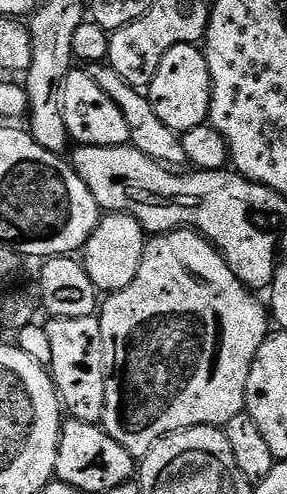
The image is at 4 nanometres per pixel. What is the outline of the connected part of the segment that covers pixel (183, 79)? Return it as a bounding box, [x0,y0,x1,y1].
[149,44,211,132]

